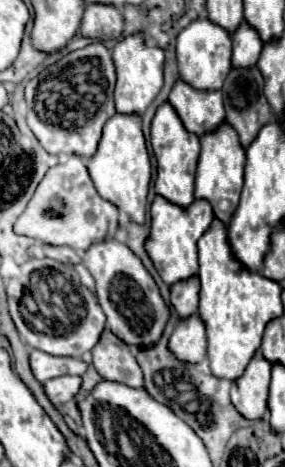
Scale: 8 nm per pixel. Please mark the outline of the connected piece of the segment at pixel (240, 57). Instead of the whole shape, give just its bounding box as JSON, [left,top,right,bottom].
[231,20,263,68]

